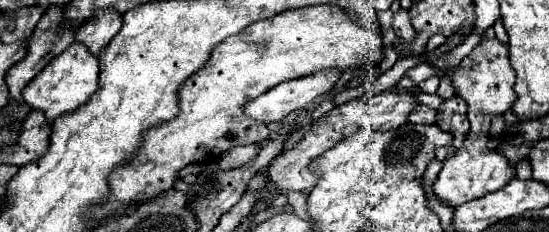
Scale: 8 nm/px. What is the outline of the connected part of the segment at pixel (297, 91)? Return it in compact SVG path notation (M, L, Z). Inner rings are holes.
M327 68L327 72L315 72L315 76L303 76L299 80L283 82L283 84L271 88L269 92L261 94L259 98L251 100L245 106L245 112L247 112L247 116L261 120L265 124L279 122L287 114L305 108L317 96L333 90L339 76L341 76L341 72Z

